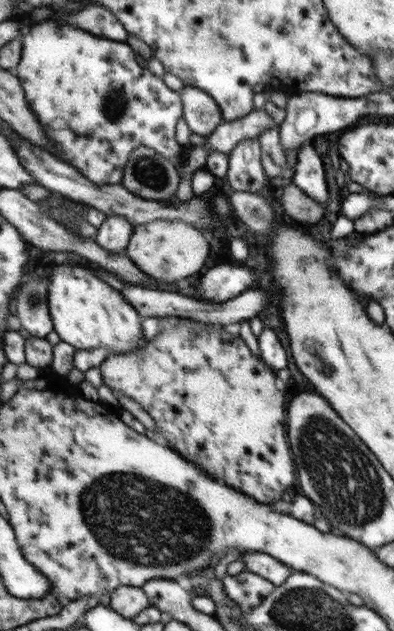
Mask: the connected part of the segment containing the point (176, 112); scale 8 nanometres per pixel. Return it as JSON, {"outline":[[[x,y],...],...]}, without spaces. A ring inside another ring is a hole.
{"outline":[[[53,17],[42,22],[35,23],[29,20],[26,20],[25,22],[25,26],[28,25],[28,34],[20,37],[23,45],[21,59],[16,67],[16,70],[18,70],[17,76],[24,86],[26,97],[32,111],[36,113],[41,124],[44,125],[45,135],[49,136],[49,140],[53,141],[53,146],[61,152],[60,159],[62,161],[77,168],[78,172],[80,172],[84,178],[90,179],[94,184],[112,185],[121,184],[124,174],[123,168],[125,167],[126,161],[131,155],[131,152],[139,146],[152,148],[158,154],[173,161],[175,164],[183,162],[183,160],[187,158],[188,154],[182,150],[175,135],[178,119],[183,116],[183,104],[179,92],[170,89],[164,83],[163,77],[154,76],[154,73],[150,72],[148,67],[140,66],[136,61],[136,57],[134,57],[135,52],[127,42],[116,42],[115,40],[96,37],[71,24],[64,24],[63,22],[59,22],[59,20],[53,20]]]}

